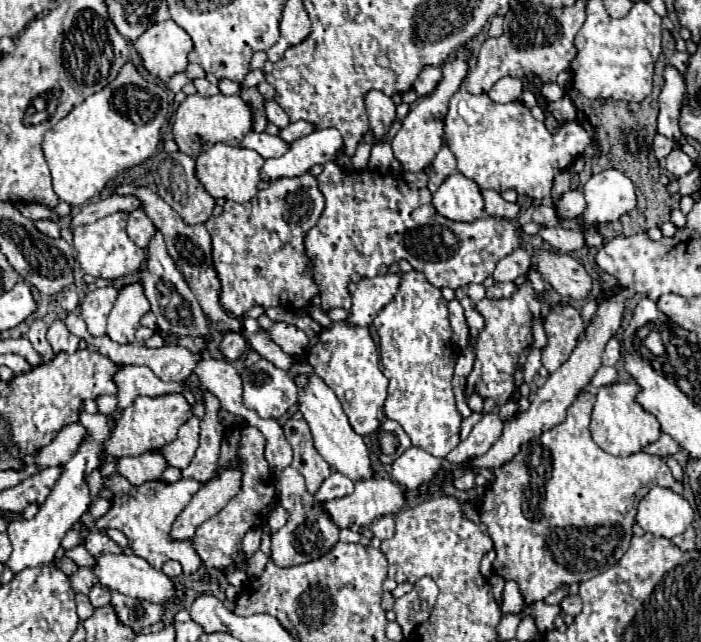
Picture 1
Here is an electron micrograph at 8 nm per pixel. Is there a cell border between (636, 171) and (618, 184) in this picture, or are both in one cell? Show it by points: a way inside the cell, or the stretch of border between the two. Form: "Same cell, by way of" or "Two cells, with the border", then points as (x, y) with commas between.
Two cells, with the border (597, 229), (600, 224), (619, 220), (623, 215), (636, 207), (634, 182), (623, 173)

